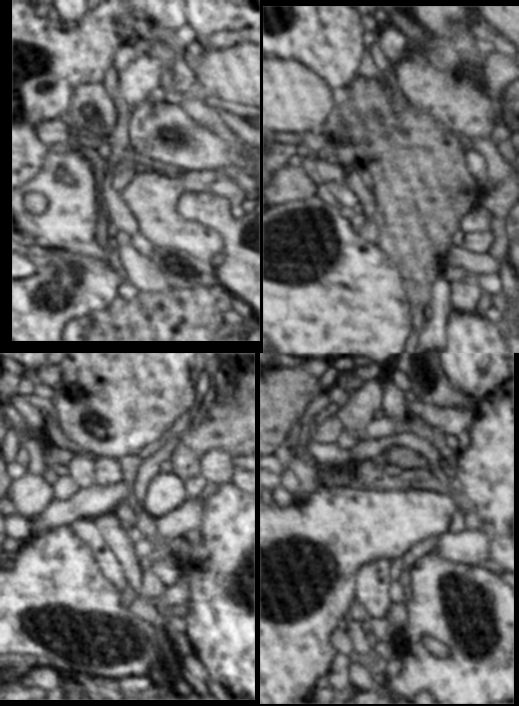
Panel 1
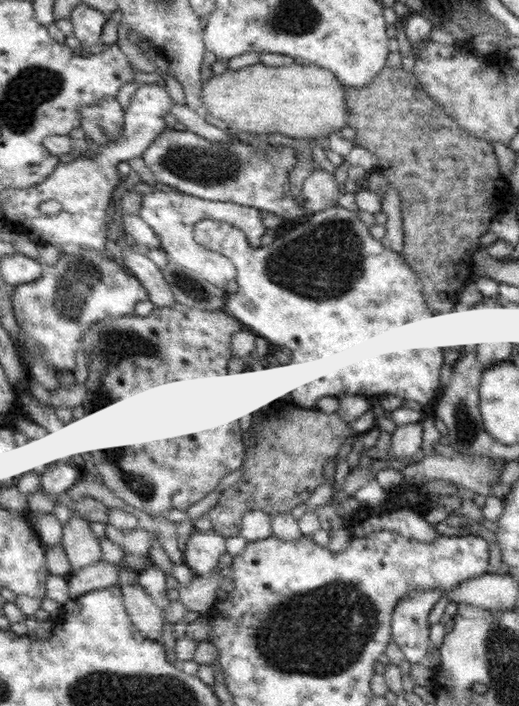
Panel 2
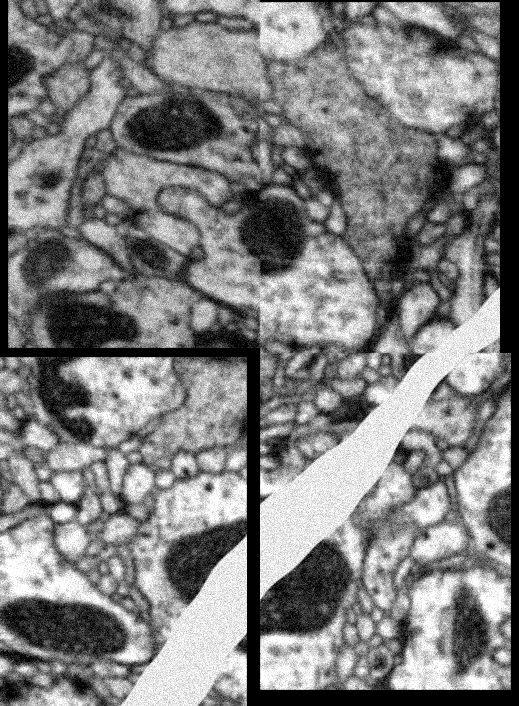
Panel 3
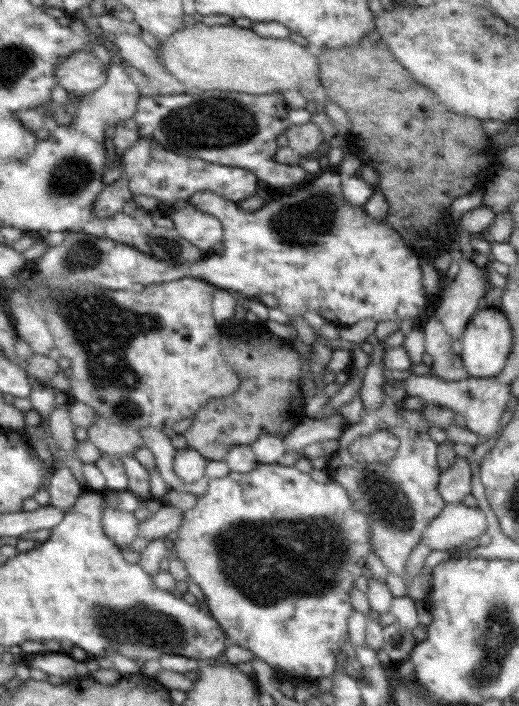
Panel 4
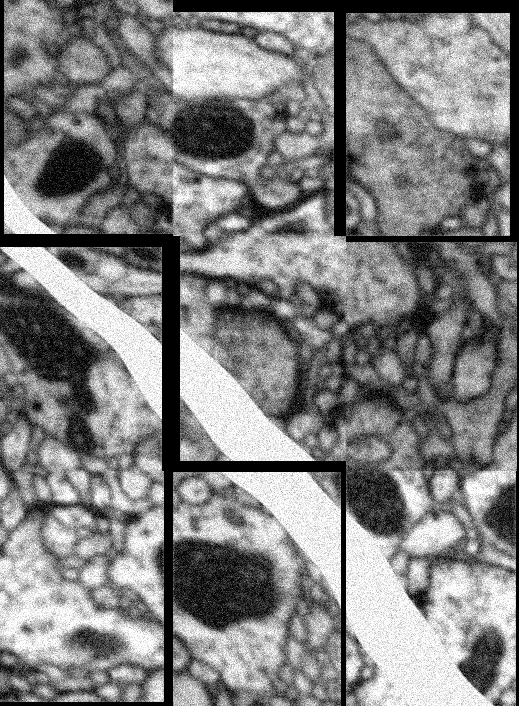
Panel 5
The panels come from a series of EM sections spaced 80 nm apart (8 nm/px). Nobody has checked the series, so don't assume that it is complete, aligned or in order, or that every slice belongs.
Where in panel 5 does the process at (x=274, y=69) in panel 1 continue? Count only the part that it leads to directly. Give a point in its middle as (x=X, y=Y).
(x=190, y=63)

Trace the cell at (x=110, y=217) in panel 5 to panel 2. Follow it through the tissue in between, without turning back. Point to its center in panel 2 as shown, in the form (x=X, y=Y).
(x=149, y=275)

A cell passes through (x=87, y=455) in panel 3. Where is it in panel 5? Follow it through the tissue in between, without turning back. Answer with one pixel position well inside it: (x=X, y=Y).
(x=56, y=458)

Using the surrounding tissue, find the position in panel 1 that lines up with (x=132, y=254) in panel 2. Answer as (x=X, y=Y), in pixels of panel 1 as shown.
(x=117, y=239)

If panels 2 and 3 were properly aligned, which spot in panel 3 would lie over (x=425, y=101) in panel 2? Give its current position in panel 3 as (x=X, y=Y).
(x=362, y=86)

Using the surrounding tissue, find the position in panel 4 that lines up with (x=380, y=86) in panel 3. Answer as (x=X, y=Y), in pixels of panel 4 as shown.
(x=431, y=72)

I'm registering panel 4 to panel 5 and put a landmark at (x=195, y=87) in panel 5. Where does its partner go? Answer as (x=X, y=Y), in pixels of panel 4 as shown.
(x=201, y=79)

